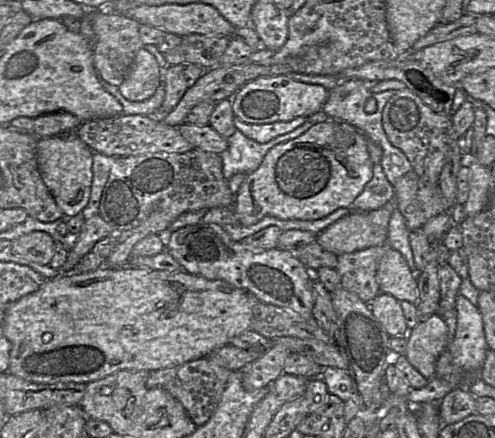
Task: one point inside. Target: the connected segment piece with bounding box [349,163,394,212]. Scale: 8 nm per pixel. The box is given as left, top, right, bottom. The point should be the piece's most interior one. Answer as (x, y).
(378, 191)

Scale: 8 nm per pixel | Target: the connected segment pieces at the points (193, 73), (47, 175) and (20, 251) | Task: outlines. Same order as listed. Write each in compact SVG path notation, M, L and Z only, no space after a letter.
M192 63L171 65L162 69L162 82L165 84L165 97L158 110L157 118L165 117L180 102L186 91L205 73L206 69Z
M78 136L38 139L37 160L40 173L64 216L74 217L89 202L93 180L93 151Z
M33 231L12 242L13 252L39 264L49 264L55 253L55 241L46 232Z

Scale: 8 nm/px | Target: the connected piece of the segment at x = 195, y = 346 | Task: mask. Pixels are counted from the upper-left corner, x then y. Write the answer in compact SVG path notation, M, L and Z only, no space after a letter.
M101 266L91 272L80 274L59 274L46 281L38 290L14 302L5 313L3 332L12 344L8 373L39 384L89 383L100 380L119 370L148 371L171 368L189 361L201 359L229 343L229 341L251 329L252 309L258 301L247 290L237 288L222 280L208 280L184 270L164 271L149 268L112 268Z

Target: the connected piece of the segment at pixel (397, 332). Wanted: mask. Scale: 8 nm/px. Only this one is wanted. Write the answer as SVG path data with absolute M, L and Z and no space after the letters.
M378 293L369 303L372 314L390 337L406 337L409 329L406 325L400 301L395 297Z

